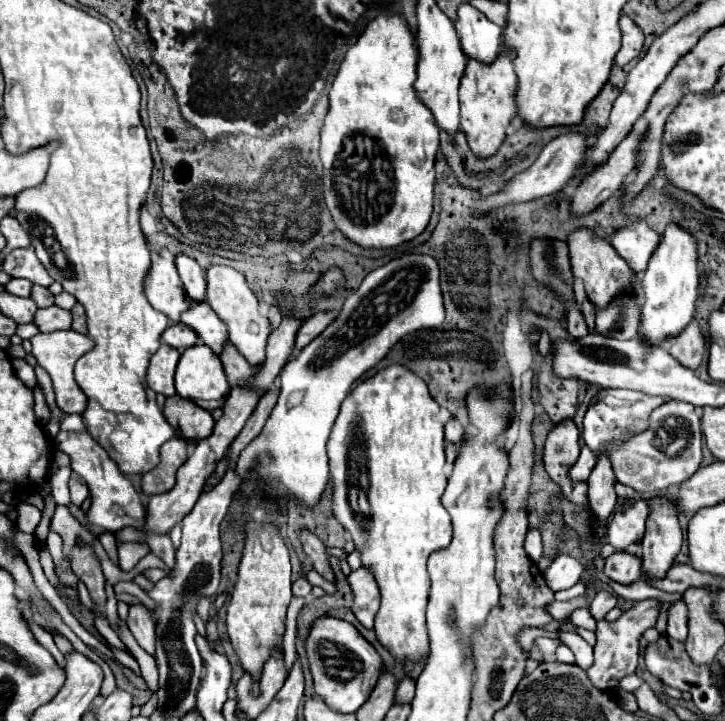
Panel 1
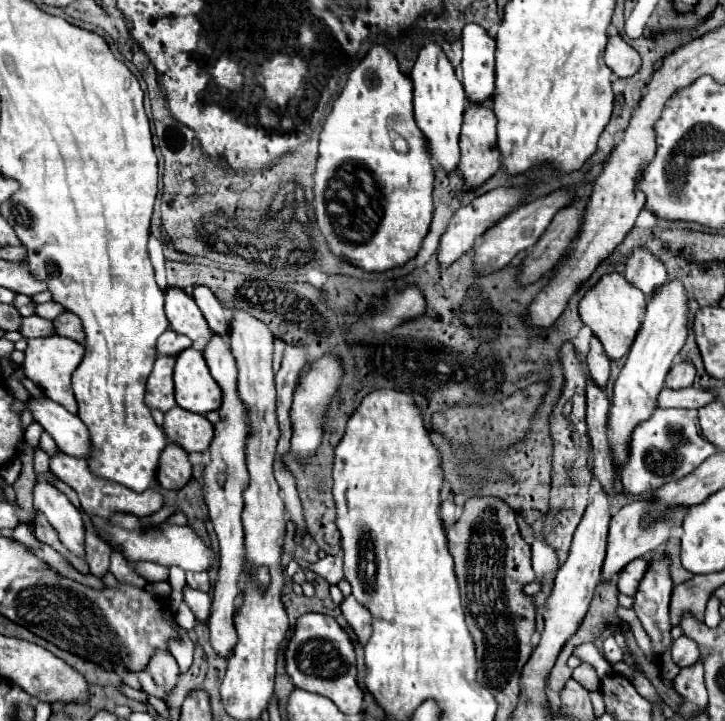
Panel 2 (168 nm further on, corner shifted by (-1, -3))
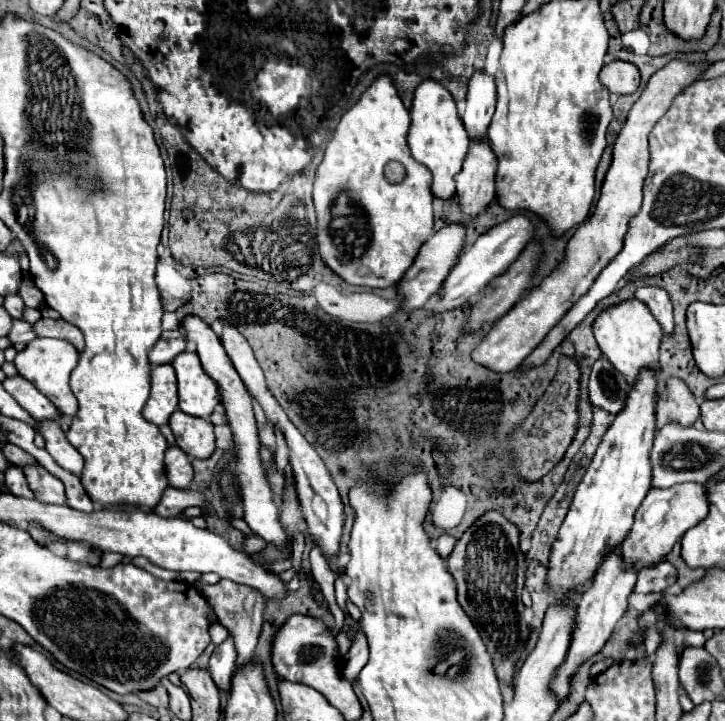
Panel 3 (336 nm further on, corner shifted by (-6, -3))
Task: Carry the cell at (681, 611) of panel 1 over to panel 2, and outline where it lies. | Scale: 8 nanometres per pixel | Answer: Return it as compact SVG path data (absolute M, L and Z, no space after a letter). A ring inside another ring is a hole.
M679 637L673 641L673 647L671 647L671 657L675 661L675 665L679 669L685 669L685 667L693 667L697 661L699 661L699 649L695 645L693 639L689 637Z

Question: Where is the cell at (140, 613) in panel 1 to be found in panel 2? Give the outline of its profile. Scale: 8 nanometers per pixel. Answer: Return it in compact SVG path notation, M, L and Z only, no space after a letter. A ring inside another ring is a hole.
M157 651L149 663L149 673L153 677L153 681L163 687L167 693L171 693L177 685L177 677L179 677L179 667L173 659L171 653L167 651Z

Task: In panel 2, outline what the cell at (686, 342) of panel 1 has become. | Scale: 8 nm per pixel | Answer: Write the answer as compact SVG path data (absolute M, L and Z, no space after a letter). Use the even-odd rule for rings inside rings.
M677 361L671 367L671 371L667 373L665 387L669 387L669 389L685 389L685 387L693 385L693 379L695 379L695 367L693 367L693 363L689 363L689 361Z

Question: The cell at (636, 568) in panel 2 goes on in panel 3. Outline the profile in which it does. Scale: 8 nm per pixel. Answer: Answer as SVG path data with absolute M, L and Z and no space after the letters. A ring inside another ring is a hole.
M668 561L650 565L638 571L638 581L634 593L664 593L676 581L676 569Z

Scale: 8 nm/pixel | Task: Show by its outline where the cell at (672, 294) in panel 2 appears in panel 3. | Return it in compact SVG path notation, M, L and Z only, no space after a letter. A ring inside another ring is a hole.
M646 367L628 389L624 411L614 417L608 427L584 479L580 481L570 511L560 527L558 541L552 547L548 583L554 589L554 597L568 593L582 593L588 579L594 577L602 555L620 547L628 535L634 513L646 497L650 485L650 449L656 429L656 403L658 403L658 373Z

